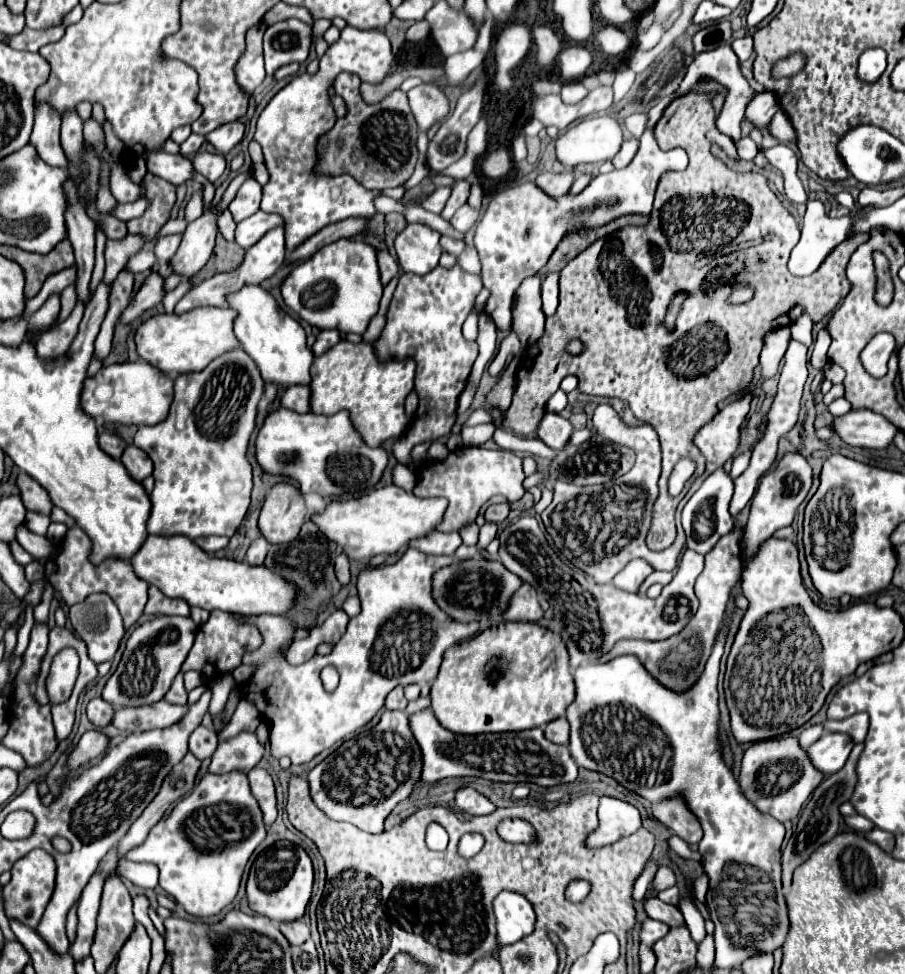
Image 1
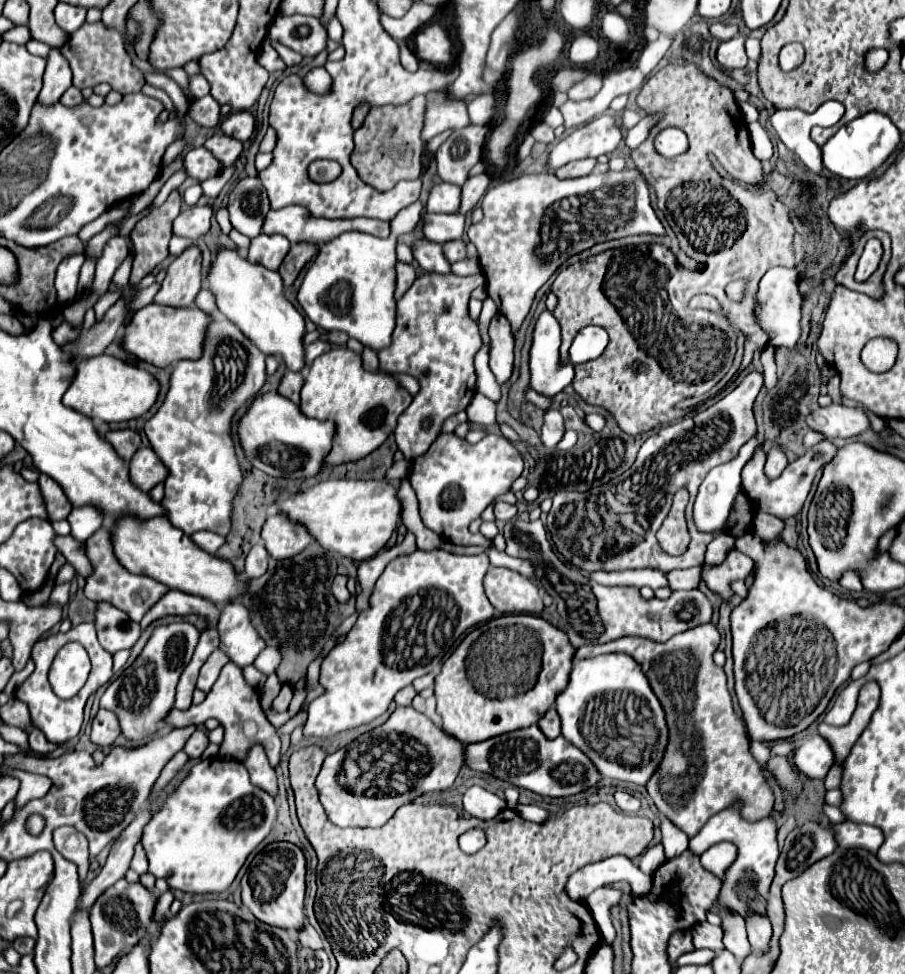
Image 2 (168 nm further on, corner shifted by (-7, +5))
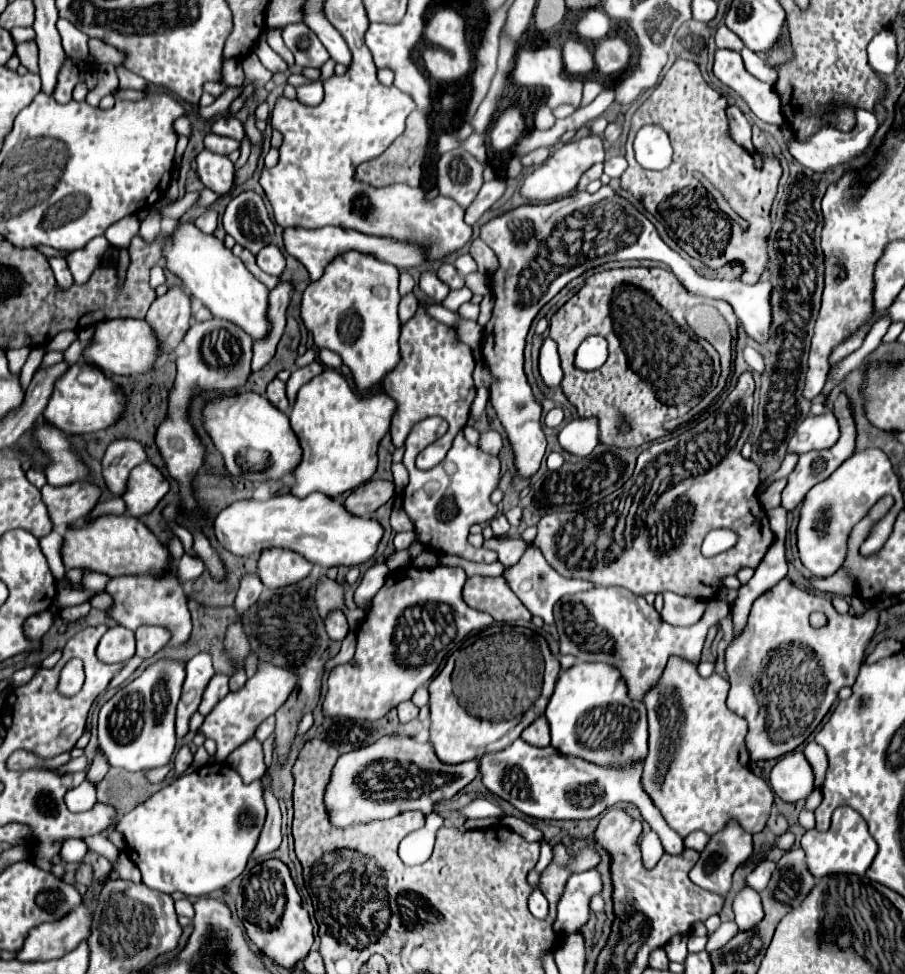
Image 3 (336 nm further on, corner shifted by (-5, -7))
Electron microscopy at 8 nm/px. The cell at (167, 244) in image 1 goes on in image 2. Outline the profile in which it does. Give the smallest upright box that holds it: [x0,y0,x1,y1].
[174,205,212,239]

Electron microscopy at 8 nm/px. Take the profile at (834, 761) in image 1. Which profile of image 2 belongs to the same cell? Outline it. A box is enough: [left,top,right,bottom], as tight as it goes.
[792,735,832,779]

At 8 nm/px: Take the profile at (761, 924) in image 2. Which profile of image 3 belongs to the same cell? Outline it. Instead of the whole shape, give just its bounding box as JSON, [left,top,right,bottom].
[734,889,764,931]

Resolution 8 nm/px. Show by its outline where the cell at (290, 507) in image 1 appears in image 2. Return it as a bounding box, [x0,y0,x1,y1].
[262,515,312,561]

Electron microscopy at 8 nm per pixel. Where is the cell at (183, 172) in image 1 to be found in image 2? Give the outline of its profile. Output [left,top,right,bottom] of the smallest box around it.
[184,147,224,181]

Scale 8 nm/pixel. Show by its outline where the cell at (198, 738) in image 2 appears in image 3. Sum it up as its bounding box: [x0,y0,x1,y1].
[174,745,192,775]

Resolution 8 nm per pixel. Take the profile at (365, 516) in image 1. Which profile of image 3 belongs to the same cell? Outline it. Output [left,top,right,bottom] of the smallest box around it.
[214,493,384,567]

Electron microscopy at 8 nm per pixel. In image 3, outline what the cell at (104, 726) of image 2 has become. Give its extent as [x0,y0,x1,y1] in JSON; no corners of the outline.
[86,751,110,783]

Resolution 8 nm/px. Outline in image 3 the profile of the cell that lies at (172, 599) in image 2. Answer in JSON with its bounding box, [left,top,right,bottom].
[136,625,170,659]

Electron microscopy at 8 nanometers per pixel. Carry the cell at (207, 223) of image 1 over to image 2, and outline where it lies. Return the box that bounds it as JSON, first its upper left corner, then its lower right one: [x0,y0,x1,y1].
[154,247,202,307]

